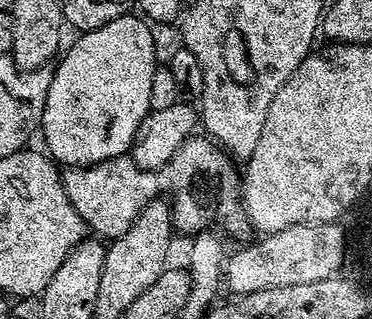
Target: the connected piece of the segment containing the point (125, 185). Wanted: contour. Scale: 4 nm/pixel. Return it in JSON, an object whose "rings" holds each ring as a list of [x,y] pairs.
{"rings":[[[196,134],[186,140],[169,158],[164,168],[156,172],[146,172],[138,168],[131,160],[130,155],[112,156],[110,160],[90,166],[71,166],[62,173],[65,194],[69,194],[69,202],[73,202],[73,210],[81,214],[88,229],[96,237],[106,238],[108,241],[116,240],[141,214],[143,207],[150,200],[159,197],[166,198],[171,206],[171,222],[176,229],[190,234],[206,232],[212,227],[211,216],[215,220],[223,220],[223,224],[229,231],[235,232],[242,224],[245,224],[245,209],[241,199],[241,172],[237,169],[236,161],[228,153],[224,152],[214,140],[204,138]]]}

